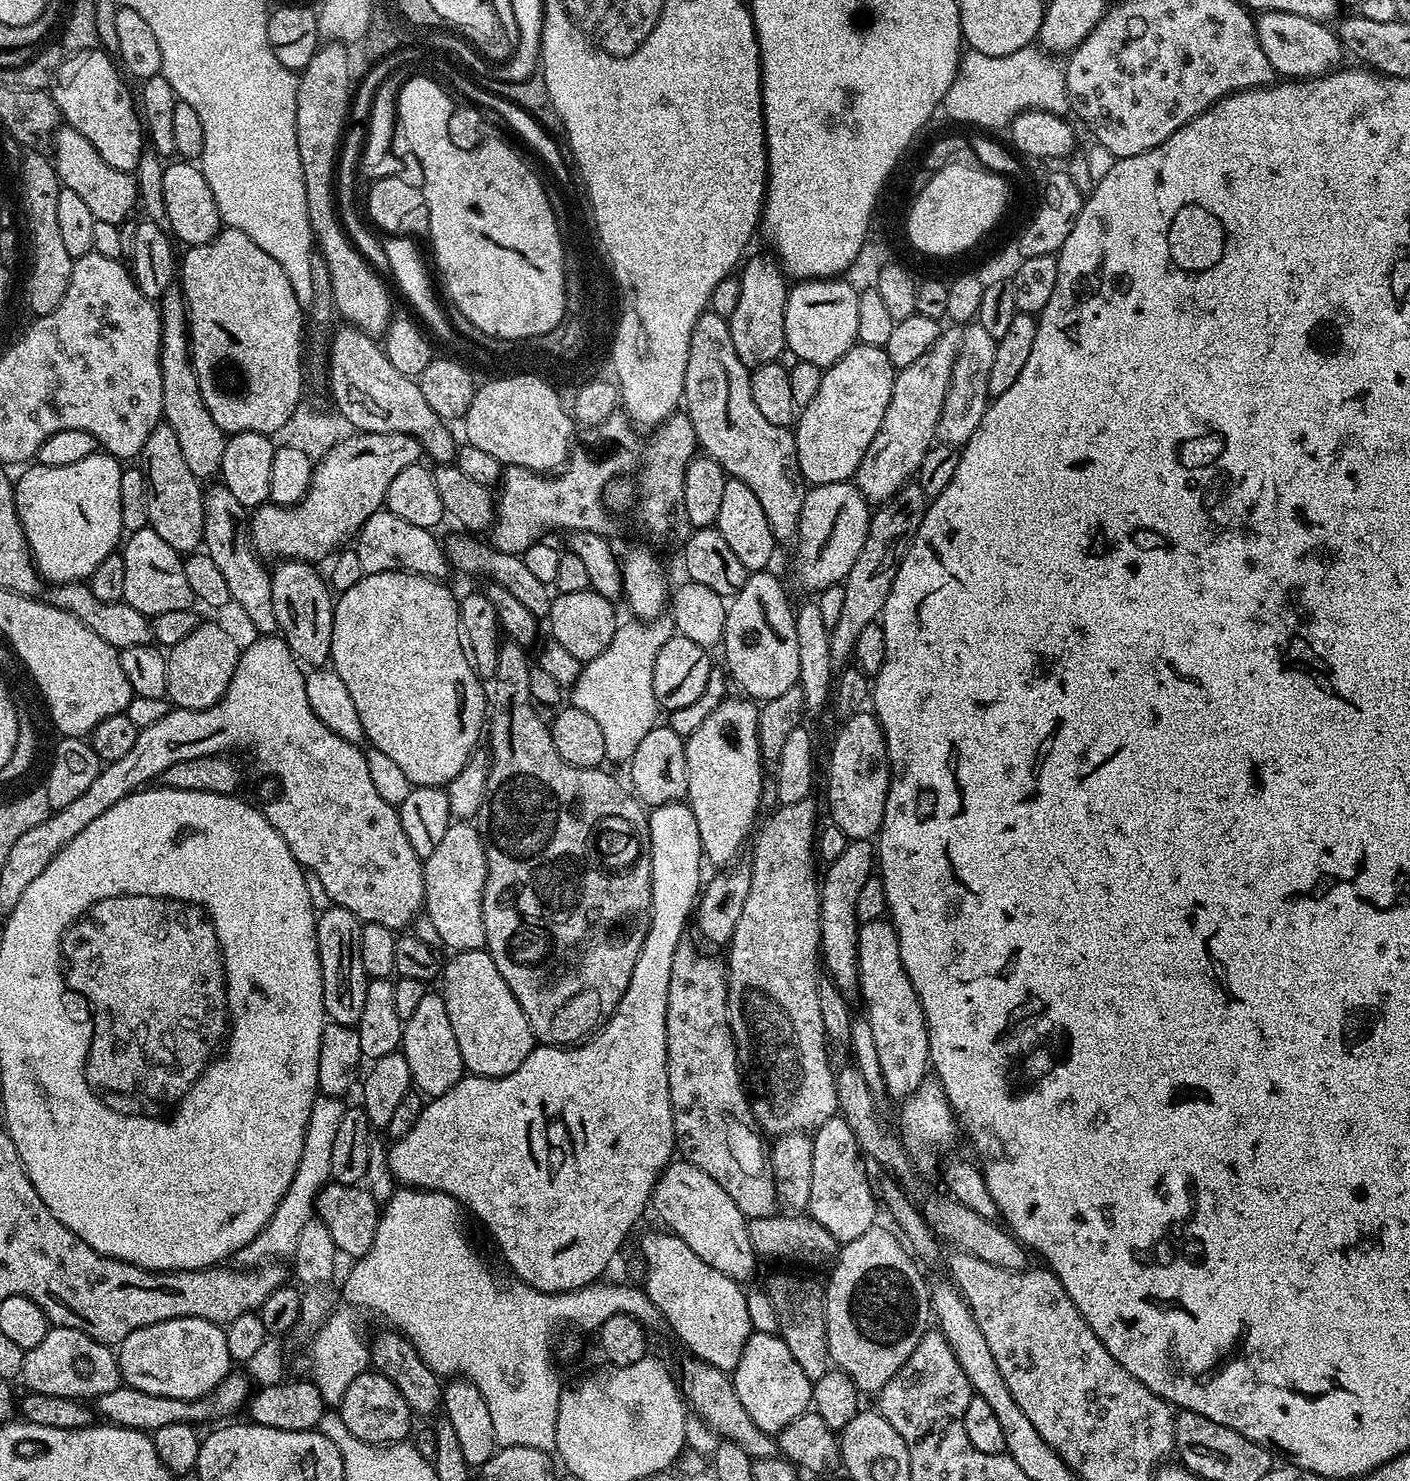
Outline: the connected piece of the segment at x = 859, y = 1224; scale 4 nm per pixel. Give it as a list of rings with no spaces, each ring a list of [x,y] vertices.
[[[837,1114],[822,1122],[822,1126],[811,1133],[811,1138],[814,1163],[806,1212],[843,1246],[866,1234],[866,1230],[877,1223],[878,1196],[874,1184],[868,1181],[868,1172],[864,1169],[866,1160],[854,1138],[854,1130],[850,1130],[843,1116]]]

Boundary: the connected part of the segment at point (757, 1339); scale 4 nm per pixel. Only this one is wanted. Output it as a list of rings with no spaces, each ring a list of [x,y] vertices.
[[[753,1332],[742,1350],[742,1358],[731,1373],[732,1385],[738,1394],[738,1402],[750,1414],[754,1426],[769,1434],[778,1434],[787,1424],[809,1411],[812,1403],[813,1381],[802,1374],[802,1366],[794,1362],[790,1346],[775,1332]]]

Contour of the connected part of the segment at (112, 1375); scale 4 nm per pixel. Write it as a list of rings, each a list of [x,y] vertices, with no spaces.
[[[52,1326],[38,1346],[25,1351],[22,1383],[28,1392],[86,1402],[121,1387],[120,1362],[109,1345],[90,1338],[90,1334]]]

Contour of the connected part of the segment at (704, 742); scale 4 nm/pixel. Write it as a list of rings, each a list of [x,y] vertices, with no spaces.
[[[725,698],[722,703],[694,730],[694,734],[686,737],[686,770],[688,771],[688,794],[686,803],[694,814],[694,822],[698,822],[698,838],[703,859],[716,866],[728,866],[740,852],[740,847],[753,835],[757,827],[756,815],[760,812],[760,795],[764,792],[764,772],[760,758],[758,742],[759,707],[751,699]]]

